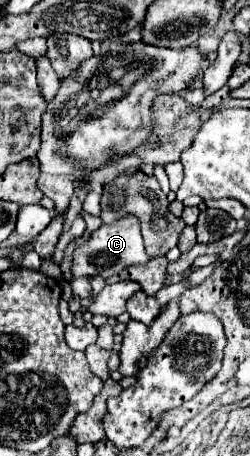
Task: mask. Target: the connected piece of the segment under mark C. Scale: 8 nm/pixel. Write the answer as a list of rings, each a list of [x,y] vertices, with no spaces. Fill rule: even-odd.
[[[123,216],[119,222],[113,224],[101,224],[101,228],[97,228],[95,232],[91,232],[91,236],[87,240],[83,240],[75,250],[73,250],[73,264],[71,264],[71,292],[73,296],[79,298],[87,298],[87,278],[93,274],[101,274],[105,278],[119,274],[125,266],[129,264],[145,264],[149,262],[149,256],[145,254],[145,246],[143,246],[143,238],[141,238],[141,230],[139,230],[139,222],[135,222],[135,218],[131,216]]]

